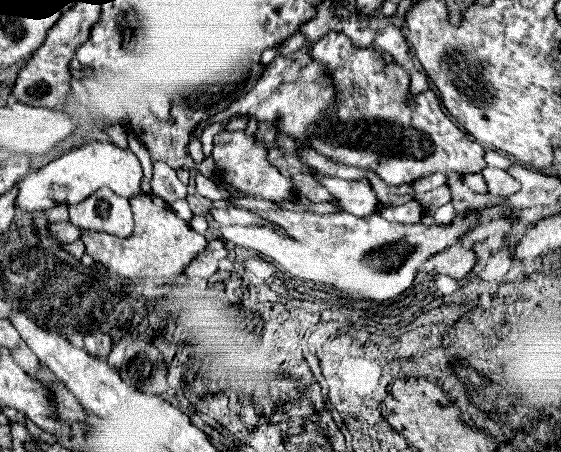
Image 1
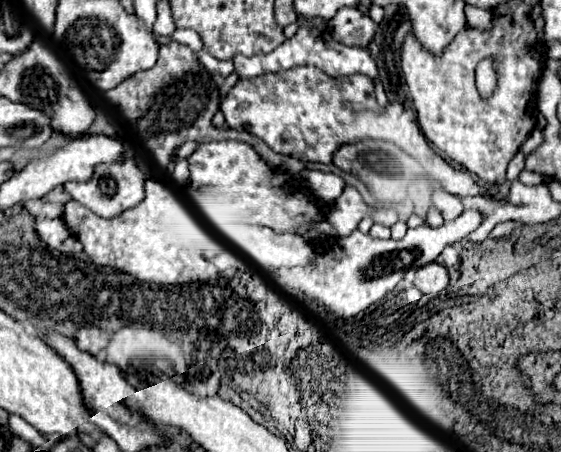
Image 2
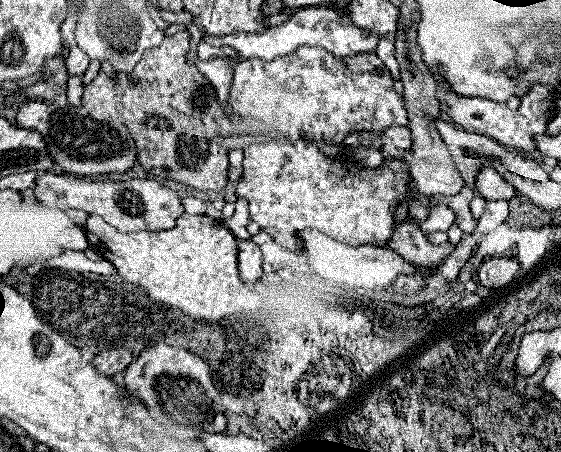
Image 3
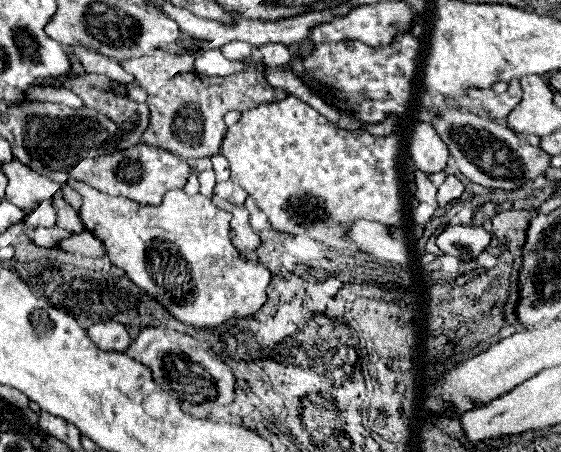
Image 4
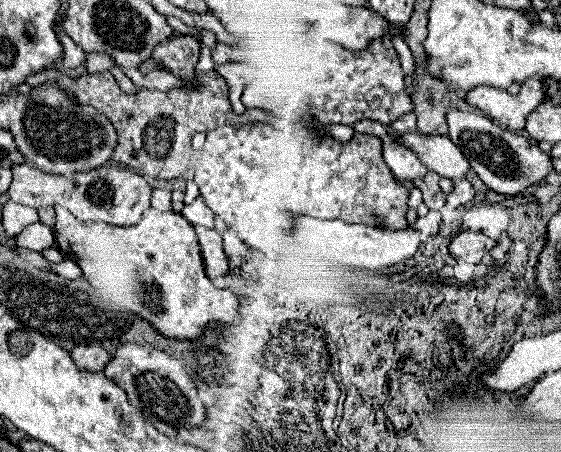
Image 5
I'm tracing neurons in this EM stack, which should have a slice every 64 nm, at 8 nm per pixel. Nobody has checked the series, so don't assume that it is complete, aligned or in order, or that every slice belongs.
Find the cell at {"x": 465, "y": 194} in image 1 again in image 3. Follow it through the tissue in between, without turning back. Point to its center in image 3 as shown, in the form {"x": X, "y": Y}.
{"x": 419, "y": 85}

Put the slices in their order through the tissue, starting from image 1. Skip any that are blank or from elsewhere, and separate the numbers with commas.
1, 2, 3, 5, 4

